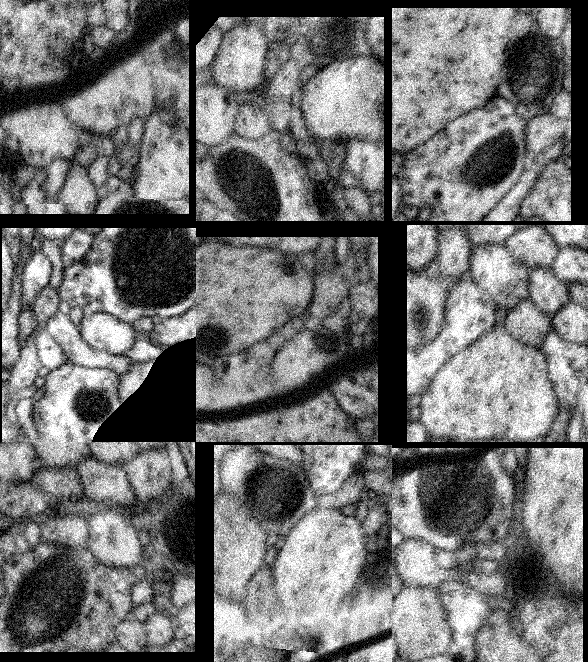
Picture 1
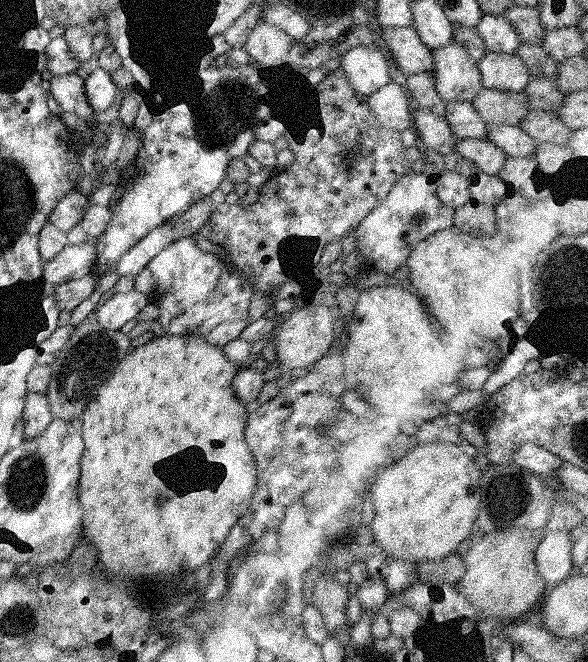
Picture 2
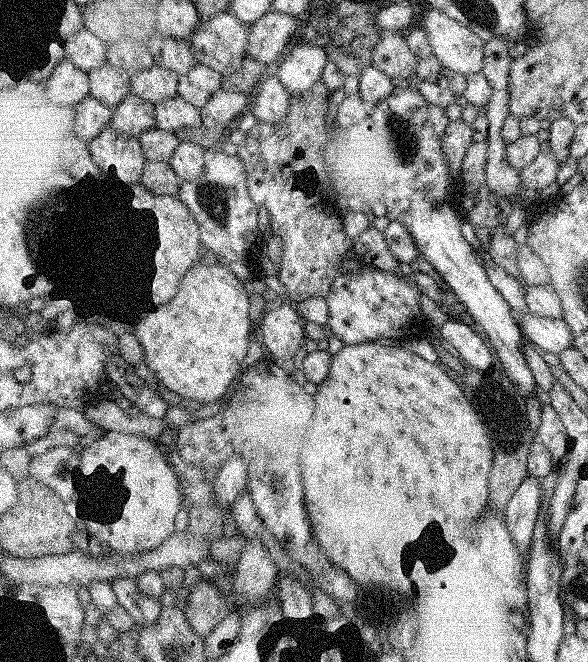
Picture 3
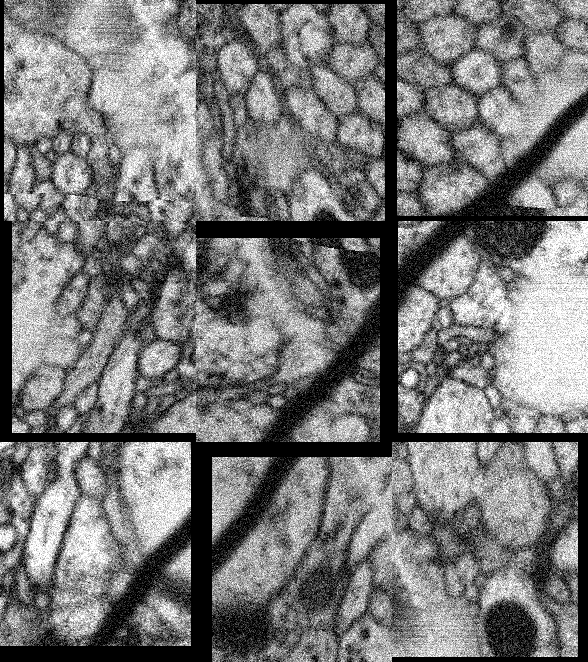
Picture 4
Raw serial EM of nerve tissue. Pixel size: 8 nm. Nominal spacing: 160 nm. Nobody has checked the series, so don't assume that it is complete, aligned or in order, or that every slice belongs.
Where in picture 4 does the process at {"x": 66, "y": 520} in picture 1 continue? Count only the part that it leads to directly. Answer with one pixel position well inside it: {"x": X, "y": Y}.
{"x": 264, "y": 102}

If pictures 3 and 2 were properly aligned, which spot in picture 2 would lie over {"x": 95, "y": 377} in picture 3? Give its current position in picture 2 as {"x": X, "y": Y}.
{"x": 494, "y": 402}

